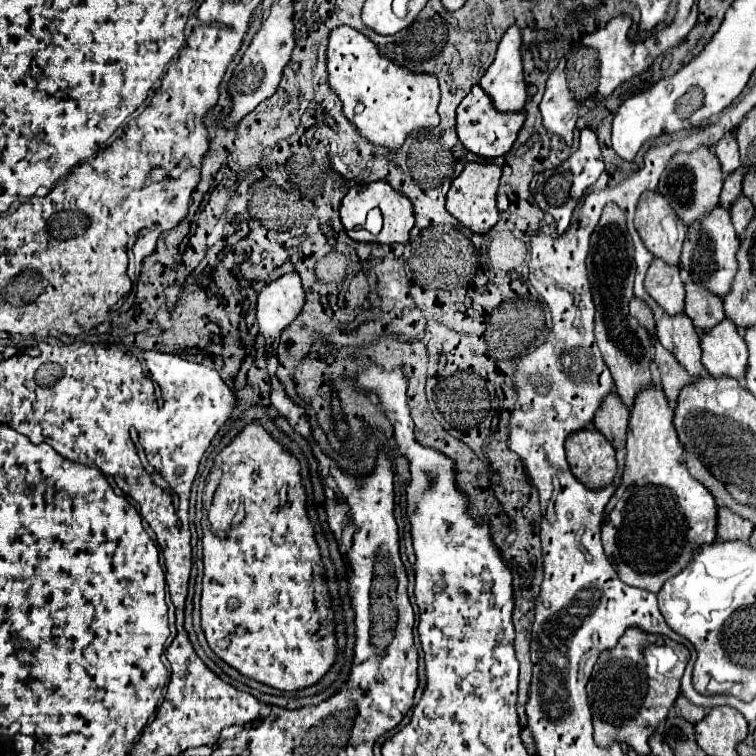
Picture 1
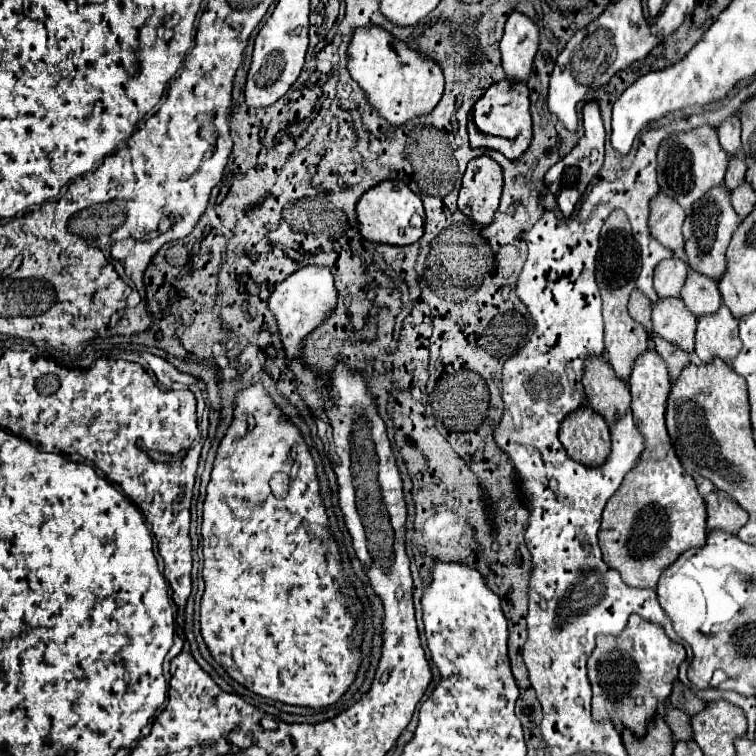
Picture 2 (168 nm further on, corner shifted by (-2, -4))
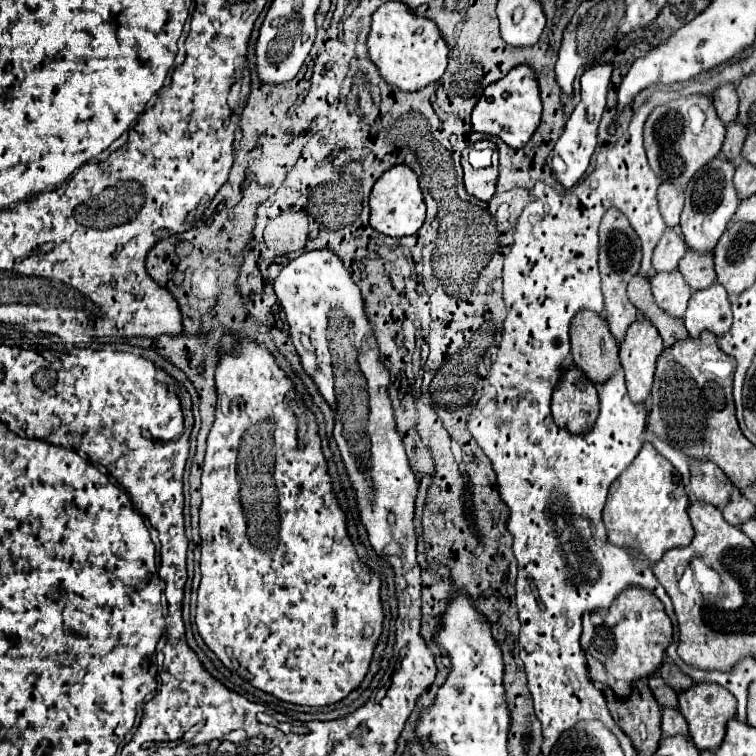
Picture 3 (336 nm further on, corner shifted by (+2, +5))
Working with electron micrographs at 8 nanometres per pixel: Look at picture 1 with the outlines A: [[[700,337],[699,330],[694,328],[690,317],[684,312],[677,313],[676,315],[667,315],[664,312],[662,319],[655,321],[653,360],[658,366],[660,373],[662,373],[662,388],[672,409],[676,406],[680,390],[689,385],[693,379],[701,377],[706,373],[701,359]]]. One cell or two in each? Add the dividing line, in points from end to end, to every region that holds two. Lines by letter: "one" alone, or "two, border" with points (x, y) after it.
A: two, border (654, 339), (675, 358), (693, 378)

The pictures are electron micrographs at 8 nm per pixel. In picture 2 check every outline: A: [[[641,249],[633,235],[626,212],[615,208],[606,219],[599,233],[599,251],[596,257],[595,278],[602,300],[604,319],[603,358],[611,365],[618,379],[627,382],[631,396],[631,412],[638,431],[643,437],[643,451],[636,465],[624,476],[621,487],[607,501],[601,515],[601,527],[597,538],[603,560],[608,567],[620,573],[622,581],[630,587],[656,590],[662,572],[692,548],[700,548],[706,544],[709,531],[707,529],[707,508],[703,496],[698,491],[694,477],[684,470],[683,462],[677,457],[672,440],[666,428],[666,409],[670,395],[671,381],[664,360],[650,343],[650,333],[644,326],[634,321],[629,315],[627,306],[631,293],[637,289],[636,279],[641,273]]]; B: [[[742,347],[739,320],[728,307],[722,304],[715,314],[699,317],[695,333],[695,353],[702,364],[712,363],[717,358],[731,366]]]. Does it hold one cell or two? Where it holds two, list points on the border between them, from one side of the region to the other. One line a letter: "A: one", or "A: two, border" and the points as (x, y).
A: two, border (651, 346), (633, 363), (628, 381)
B: one

